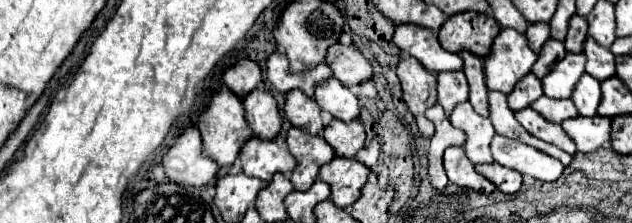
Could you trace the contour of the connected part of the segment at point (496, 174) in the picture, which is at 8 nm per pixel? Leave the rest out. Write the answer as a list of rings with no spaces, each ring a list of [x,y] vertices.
[[[493,162],[493,164],[477,164],[475,170],[479,174],[483,174],[487,180],[491,180],[505,194],[513,194],[513,192],[517,192],[521,188],[521,174],[511,170],[511,168],[501,166],[497,162]]]

